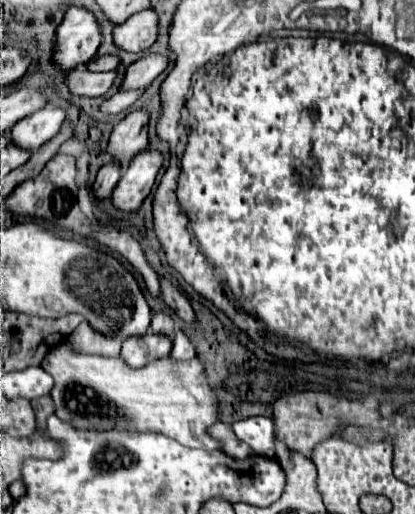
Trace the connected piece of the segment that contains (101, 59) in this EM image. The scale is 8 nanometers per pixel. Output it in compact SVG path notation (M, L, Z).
M96 56L88 62L88 70L90 72L108 72L108 70L116 70L118 66L118 56Z

